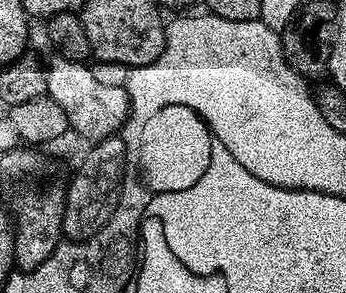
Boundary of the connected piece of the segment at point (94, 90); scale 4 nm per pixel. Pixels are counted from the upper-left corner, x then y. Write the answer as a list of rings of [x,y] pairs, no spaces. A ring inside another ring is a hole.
[[[57,56],[51,57],[51,59],[50,67],[48,64],[44,70],[44,77],[47,80],[46,93],[49,98],[56,100],[56,104],[60,104],[60,108],[64,108],[64,113],[70,121],[70,130],[78,133],[82,138],[90,138],[91,143],[115,137],[125,126],[126,117],[130,114],[130,98],[126,94],[125,86],[111,88],[108,84],[100,84],[92,76],[90,66],[86,62],[73,62]]]

